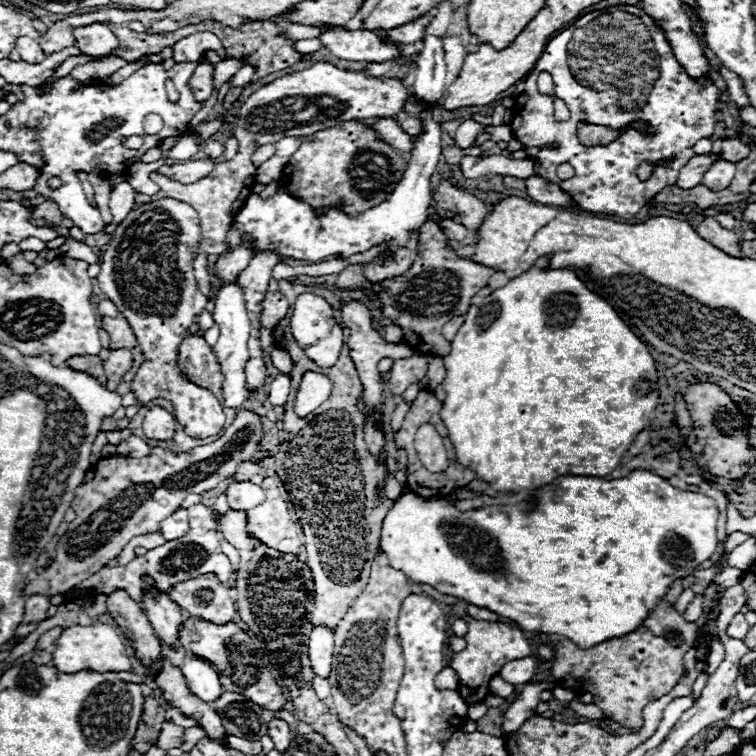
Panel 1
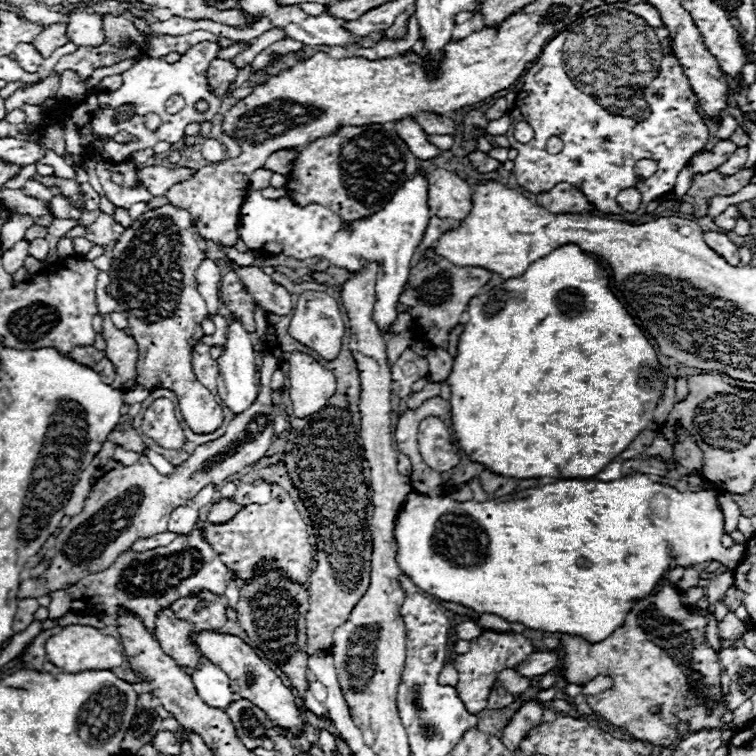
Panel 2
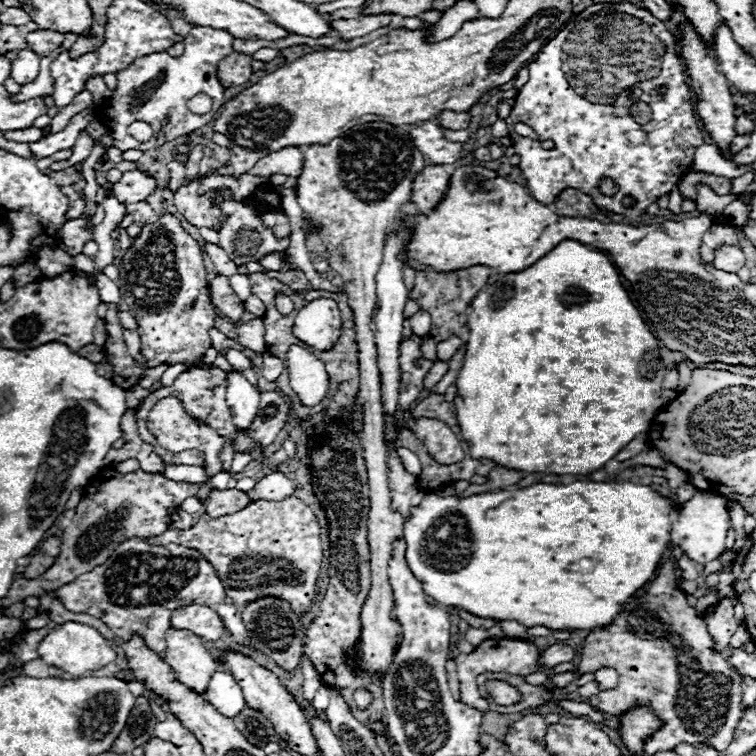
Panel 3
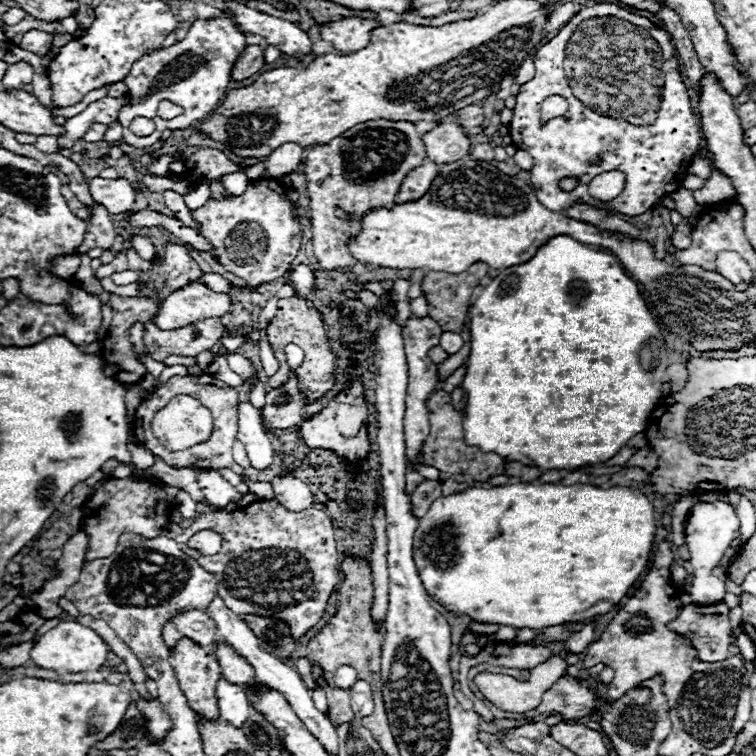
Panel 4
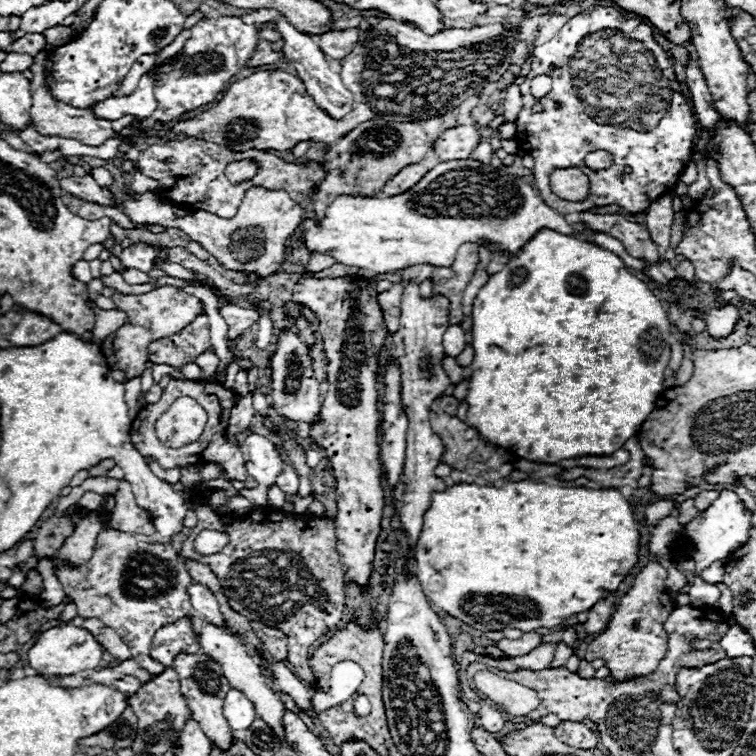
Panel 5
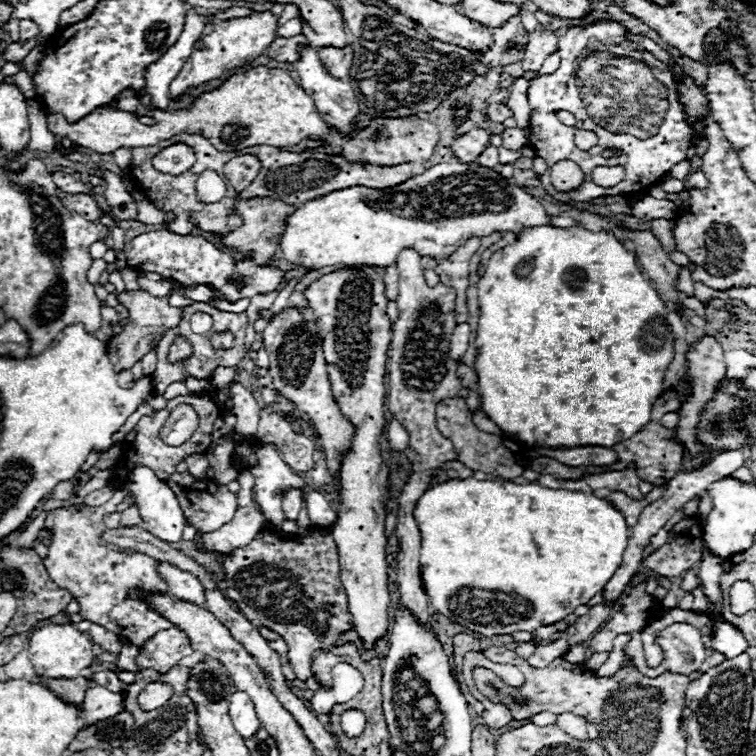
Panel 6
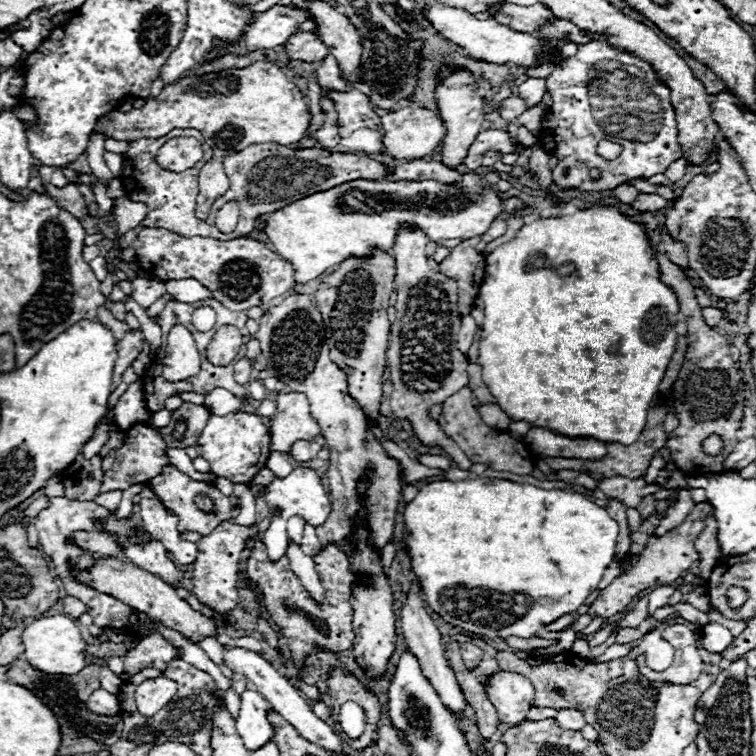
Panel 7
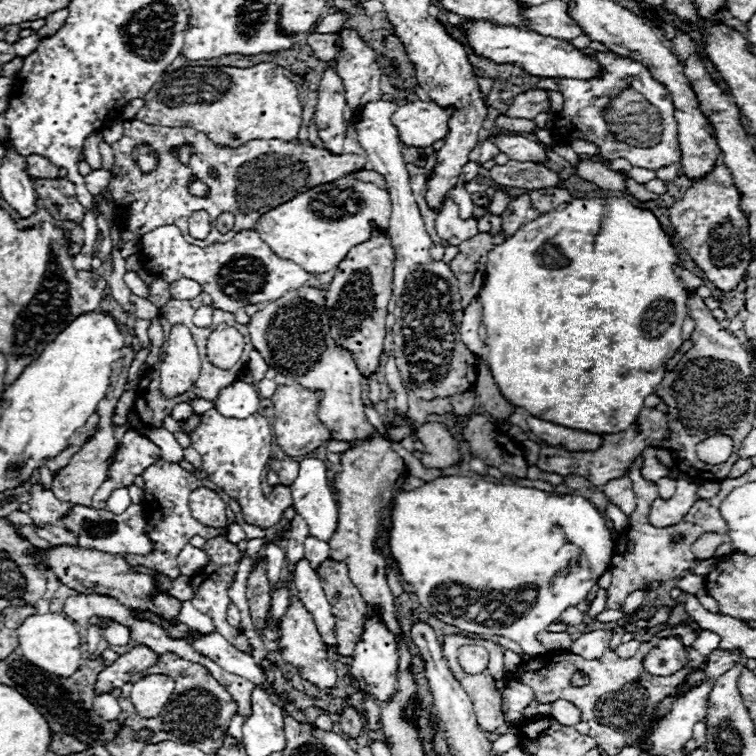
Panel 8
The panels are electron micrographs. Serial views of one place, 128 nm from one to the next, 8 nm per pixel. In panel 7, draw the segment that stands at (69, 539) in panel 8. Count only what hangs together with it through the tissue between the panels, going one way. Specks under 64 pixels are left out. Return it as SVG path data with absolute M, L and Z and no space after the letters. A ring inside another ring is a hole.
M76 532L74 542L92 554L100 556L120 556L122 546L118 544L118 538L110 532Z

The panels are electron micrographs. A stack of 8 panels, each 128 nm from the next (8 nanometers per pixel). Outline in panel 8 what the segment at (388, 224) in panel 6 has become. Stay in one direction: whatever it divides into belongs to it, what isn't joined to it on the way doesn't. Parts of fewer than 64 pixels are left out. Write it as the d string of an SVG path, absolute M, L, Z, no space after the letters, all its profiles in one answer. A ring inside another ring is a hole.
M340 178L336 182L310 188L308 192L298 194L296 198L262 214L254 230L280 258L288 258L302 266L308 274L316 276L334 270L346 258L350 248L366 242L372 232L370 222L374 222L380 232L388 232L390 212L392 204L386 188L354 178ZM446 196L440 210L436 212L436 234L448 244L458 246L478 234L478 218L472 216L468 220L462 220L458 216L458 204Z

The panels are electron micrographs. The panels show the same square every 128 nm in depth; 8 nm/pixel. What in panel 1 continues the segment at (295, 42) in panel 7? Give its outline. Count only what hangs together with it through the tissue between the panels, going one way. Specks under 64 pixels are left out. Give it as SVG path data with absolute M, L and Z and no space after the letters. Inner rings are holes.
M200 64L198 70L194 70L190 76L188 86L198 102L208 100L212 94L212 64Z

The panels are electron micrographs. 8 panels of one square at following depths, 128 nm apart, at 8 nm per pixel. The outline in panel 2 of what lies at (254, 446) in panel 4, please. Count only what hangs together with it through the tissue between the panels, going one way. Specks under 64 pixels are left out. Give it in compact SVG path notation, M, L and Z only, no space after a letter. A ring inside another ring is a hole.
M232 318L232 322L226 328L226 346L224 346L224 350L222 350L220 358L218 358L218 368L220 368L220 374L218 374L218 396L224 400L224 404L234 414L246 410L258 396L258 386L256 386L258 372L256 372L254 358L256 358L256 352L254 352L250 334L246 332L246 328L236 318Z

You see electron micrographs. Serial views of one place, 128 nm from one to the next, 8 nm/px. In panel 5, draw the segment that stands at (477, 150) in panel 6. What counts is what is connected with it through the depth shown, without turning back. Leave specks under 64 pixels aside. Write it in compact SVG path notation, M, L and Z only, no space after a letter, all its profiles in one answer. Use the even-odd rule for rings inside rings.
M456 126L448 128L434 142L434 152L442 162L448 160L466 160L470 152L480 144L480 134L476 126Z

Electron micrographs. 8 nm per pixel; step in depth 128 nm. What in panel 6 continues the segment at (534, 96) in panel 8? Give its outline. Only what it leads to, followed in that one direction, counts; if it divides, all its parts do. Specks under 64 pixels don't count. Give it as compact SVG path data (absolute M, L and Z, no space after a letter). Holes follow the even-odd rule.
M490 104L486 110L486 116L488 116L488 120L492 120L492 122L504 122L506 118L510 118L512 116L512 112L510 112L510 108L508 106L504 106L504 104Z

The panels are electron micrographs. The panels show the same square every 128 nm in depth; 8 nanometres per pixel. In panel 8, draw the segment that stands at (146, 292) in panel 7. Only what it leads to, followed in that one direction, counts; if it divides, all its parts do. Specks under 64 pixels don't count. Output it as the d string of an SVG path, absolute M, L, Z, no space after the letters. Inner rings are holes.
M154 280L148 288L150 288L150 296L148 296L148 300L154 304L154 306L164 306L172 296L170 296L170 290L168 290L168 286L170 284L166 284L164 280Z

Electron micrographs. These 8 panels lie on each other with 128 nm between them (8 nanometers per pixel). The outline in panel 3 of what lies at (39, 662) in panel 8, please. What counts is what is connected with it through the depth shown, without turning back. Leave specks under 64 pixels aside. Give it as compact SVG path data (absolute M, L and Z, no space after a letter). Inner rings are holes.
M66 622L60 624L54 632L50 632L38 646L40 660L44 660L48 666L62 668L64 672L70 672L74 676L84 676L86 672L94 672L104 668L106 664L116 660L116 650L108 646L108 640L92 626L78 624L78 622Z

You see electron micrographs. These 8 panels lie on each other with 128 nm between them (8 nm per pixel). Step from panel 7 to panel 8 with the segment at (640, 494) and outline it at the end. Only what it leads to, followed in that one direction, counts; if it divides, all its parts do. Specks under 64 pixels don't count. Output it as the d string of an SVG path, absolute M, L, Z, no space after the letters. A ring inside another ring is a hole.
M648 448L646 454L644 454L644 464L642 464L642 476L646 480L652 480L652 482L658 482L660 478L668 476L670 470L664 468L662 464L656 462L656 448ZM616 478L610 480L608 484L602 486L602 492L606 494L606 498L616 504L626 516L632 514L632 510L636 508L636 496L632 492L632 480L630 478Z

